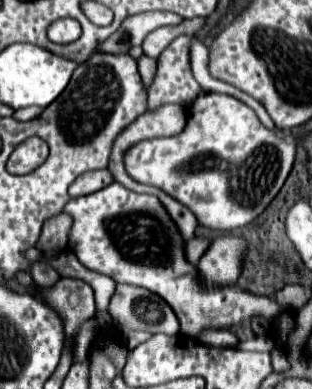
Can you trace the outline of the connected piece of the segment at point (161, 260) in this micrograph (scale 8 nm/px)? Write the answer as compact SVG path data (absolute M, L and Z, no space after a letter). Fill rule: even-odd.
M112 182L94 194L72 198L62 212L72 216L68 242L76 258L88 266L88 270L106 274L117 283L142 286L162 296L170 302L182 334L196 338L204 330L230 328L254 314L272 320L282 312L274 300L244 292L236 286L202 286L196 278L196 268L184 256L184 242L176 224L156 196L136 194Z

